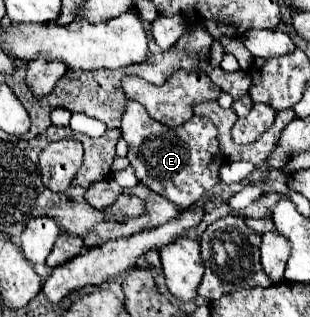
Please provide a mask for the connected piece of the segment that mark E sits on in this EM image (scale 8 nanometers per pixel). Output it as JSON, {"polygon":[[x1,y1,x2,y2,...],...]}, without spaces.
{"polygon":[[128,98,120,130,128,142,128,160,136,170,138,180,182,208,192,206,220,180,218,168,222,166,224,158,218,148,216,126,210,120,194,116,194,122,186,122,178,130,168,128,152,120,142,104]]}

